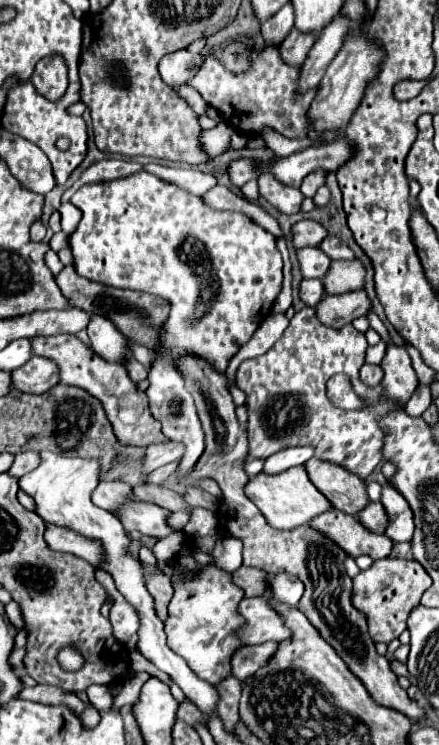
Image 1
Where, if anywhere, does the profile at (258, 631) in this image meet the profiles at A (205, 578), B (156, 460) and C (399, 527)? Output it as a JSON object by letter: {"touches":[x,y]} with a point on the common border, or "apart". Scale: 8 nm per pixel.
{"A":{"touches":[242,624]},"B":"apart","C":"apart"}

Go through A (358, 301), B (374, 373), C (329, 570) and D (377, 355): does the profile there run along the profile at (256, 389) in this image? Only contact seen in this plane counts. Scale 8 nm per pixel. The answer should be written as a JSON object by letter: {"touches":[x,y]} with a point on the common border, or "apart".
{"A":{"touches":[332,326]},"B":{"touches":[363,381]},"C":{"touches":[247,441]},"D":{"touches":[365,354]}}

